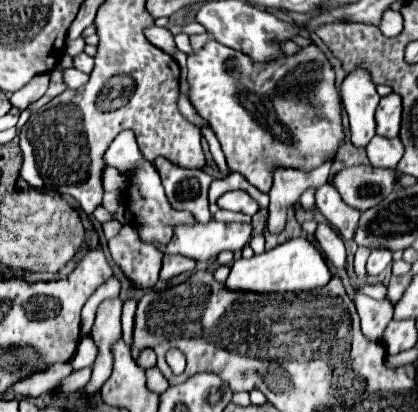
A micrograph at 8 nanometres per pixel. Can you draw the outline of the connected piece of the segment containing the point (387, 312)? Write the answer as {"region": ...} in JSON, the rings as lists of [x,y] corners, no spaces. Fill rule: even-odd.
{"region":[[[353,288],[353,302],[355,302],[357,312],[361,316],[363,334],[367,338],[381,340],[389,318],[393,318],[393,306],[389,304],[389,300],[379,302],[379,300],[373,300],[373,298],[359,294],[359,290]]]}

